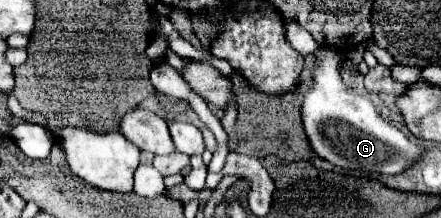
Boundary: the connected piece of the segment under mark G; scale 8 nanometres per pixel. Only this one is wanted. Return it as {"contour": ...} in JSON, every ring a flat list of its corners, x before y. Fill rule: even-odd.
{"contour":[[322,48,316,54,316,70,314,70,314,86,304,96,302,104,302,120,304,130,310,140,312,150,340,168,352,170,368,170,376,174,396,176,404,172,408,166,416,164,416,158,422,156,424,144,418,140,410,140,396,126,388,124,374,110,372,102,364,96,358,96,352,88,344,86,338,74,338,66,342,56,334,50]]}

